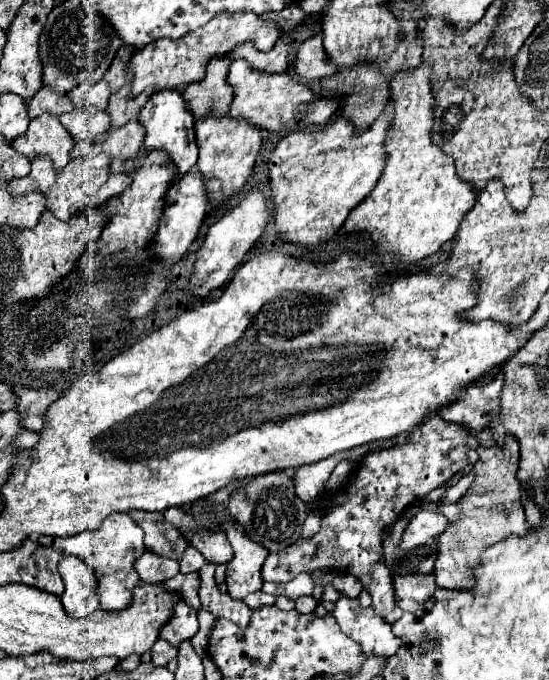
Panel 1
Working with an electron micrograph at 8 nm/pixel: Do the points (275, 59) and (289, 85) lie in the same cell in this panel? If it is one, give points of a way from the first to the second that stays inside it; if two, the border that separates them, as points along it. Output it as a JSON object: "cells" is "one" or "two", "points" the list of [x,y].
{"cells":"two","points":[[234,60],[236,58],[246,59],[250,63],[250,66],[252,66],[252,68],[260,69],[266,72],[280,73],[291,70]]}

